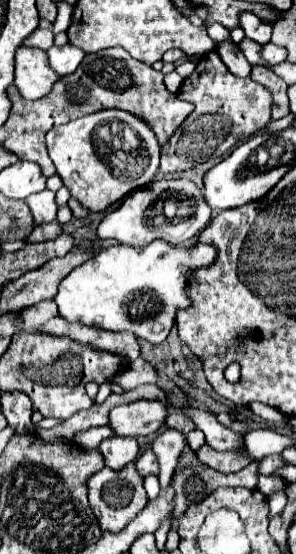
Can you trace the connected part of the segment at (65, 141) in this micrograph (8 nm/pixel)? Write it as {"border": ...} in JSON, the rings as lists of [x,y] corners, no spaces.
{"border":[[[103,109],[79,117],[47,133],[49,157],[63,185],[89,211],[107,211],[127,193],[147,185],[159,169],[159,143],[153,131],[135,115]]]}

